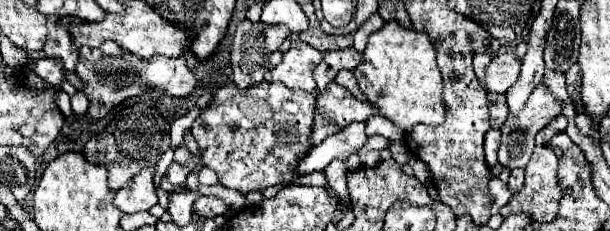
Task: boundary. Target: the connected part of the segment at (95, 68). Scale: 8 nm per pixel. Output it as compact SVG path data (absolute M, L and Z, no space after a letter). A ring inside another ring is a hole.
M105 41L97 49L81 47L75 73L83 81L81 91L91 101L89 109L87 109L87 115L91 119L107 117L113 107L117 107L121 101L125 101L133 95L139 97L147 91L159 89L159 91L165 91L175 97L187 97L197 85L197 79L187 69L183 57L169 59L169 57L157 55L151 61L139 61L133 53L127 53L127 49L119 49L119 45L115 45L115 41Z

